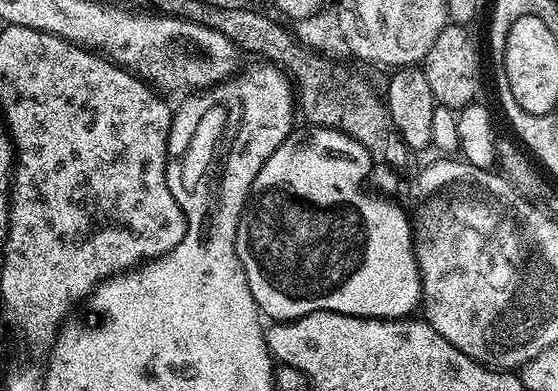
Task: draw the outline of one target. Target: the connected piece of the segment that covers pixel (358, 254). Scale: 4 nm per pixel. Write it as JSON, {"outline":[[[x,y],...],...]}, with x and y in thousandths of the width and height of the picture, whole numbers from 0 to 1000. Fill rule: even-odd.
{"outline":[[[548,320],[547,332],[527,330],[523,343],[516,343],[486,389],[486,399],[464,430],[457,460],[446,483],[446,506],[432,540],[432,560],[425,575],[425,601],[418,616],[418,632],[425,639],[425,662],[432,670],[432,683],[439,698],[443,726],[450,737],[450,757],[457,767],[462,795],[477,816],[496,824],[522,824],[529,813],[541,813],[557,798],[573,793],[591,793],[609,803],[627,803],[638,813],[722,813],[742,801],[740,790],[749,790],[754,757],[754,721],[747,696],[747,665],[742,647],[744,606],[729,583],[726,540],[717,524],[711,527],[690,501],[677,501],[674,494],[658,488],[647,478],[661,450],[665,407],[651,379],[651,368],[638,363],[629,345],[615,332],[588,332],[584,322]],[[561,527],[582,527],[582,558],[597,568],[597,588],[611,598],[611,619],[561,619]]]}

